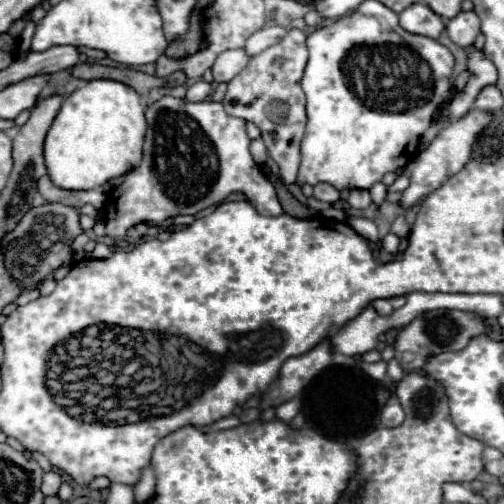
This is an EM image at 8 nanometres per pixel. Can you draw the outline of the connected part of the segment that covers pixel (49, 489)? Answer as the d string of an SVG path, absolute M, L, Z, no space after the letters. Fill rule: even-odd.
M56 470L48 472L48 474L44 476L44 482L42 482L44 496L52 496L52 494L56 494L58 488L60 488L60 484L62 484L62 476L60 476L60 472L56 472Z

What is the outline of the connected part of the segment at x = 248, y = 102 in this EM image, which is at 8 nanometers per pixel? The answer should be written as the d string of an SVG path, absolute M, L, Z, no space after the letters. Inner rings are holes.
M290 28L288 34L274 46L252 56L248 64L238 72L226 88L224 110L230 116L242 116L254 122L262 130L262 140L266 142L268 154L280 166L280 174L286 186L296 182L300 166L300 140L306 128L306 96L302 92L300 80L308 62L306 34L298 28Z

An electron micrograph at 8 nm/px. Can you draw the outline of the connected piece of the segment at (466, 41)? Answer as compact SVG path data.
M460 12L456 18L448 20L446 32L454 44L470 48L480 34L480 18L474 12Z

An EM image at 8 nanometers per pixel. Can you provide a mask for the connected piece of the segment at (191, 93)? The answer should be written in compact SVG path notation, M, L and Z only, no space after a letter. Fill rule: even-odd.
M198 80L196 84L192 84L192 88L188 88L188 94L186 94L186 100L188 102L200 102L204 98L208 98L208 94L212 92L212 86L204 80Z

